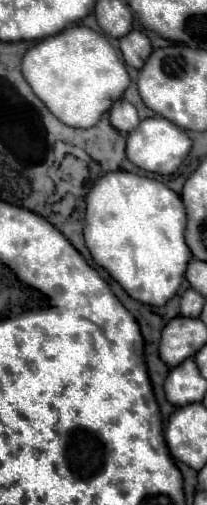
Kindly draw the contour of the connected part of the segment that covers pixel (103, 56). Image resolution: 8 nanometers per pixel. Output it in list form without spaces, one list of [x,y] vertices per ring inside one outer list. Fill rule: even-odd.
[[[71,26],[37,42],[25,52],[21,70],[31,90],[45,102],[45,106],[63,124],[73,128],[93,126],[111,104],[123,96],[131,82],[125,62],[117,56],[109,40],[87,26]]]

